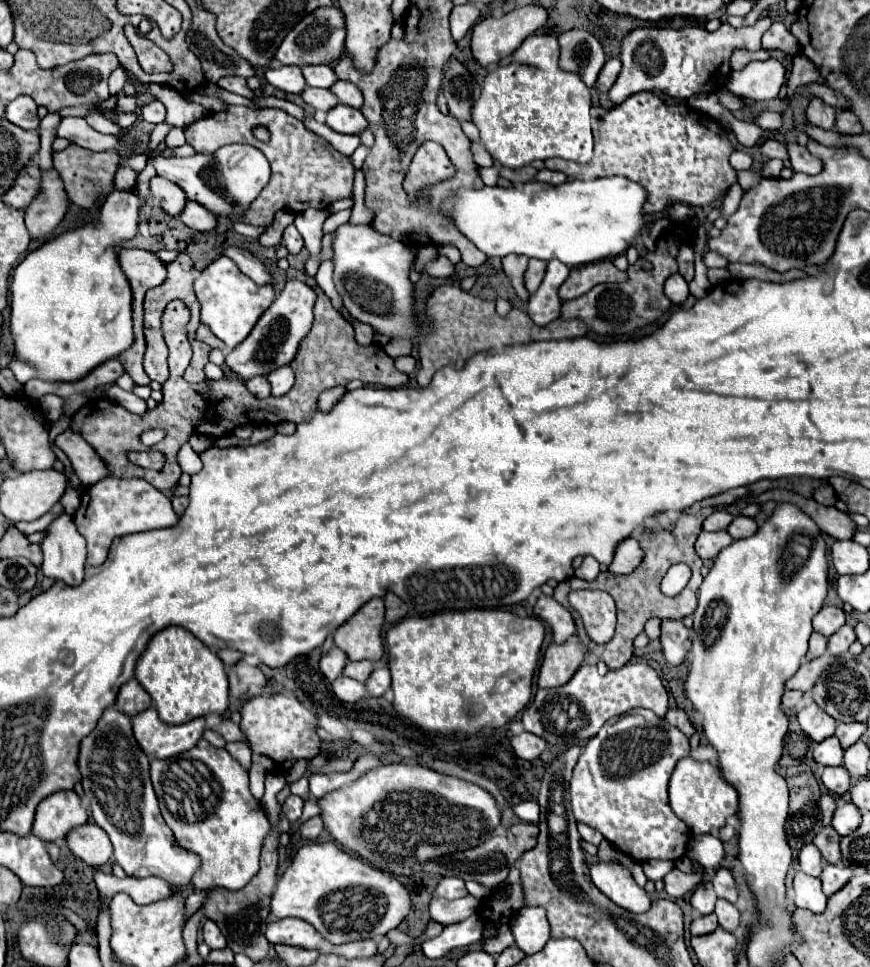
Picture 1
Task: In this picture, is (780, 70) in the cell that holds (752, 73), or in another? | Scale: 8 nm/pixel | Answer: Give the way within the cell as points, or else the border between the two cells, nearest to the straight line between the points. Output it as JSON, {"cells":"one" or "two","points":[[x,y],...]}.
{"cells":"one","points":[[766,69]]}

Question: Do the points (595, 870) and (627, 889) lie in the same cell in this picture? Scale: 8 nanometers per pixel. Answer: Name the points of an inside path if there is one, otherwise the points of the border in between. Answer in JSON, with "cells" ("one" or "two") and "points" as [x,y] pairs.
{"cells":"one","points":[[611,881]]}

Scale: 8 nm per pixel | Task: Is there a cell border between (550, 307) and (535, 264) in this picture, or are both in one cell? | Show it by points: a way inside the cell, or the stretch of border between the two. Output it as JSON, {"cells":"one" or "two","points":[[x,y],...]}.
{"cells":"two","points":[[529,294],[535,293],[538,290],[538,287],[540,287],[540,285],[542,284],[542,281],[544,280],[547,271],[548,262]]}

